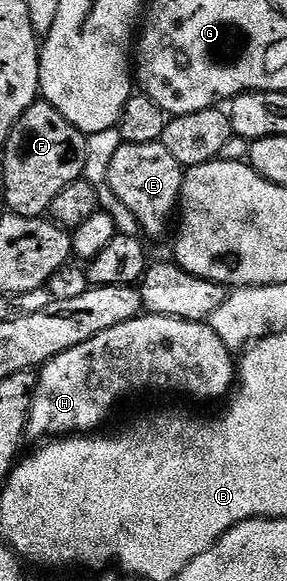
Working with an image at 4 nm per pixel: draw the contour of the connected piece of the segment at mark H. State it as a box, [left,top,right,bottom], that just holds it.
[26,315,236,439]

